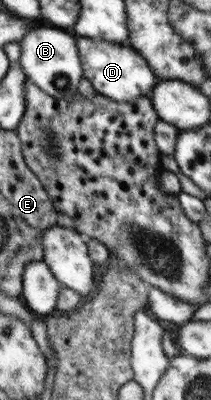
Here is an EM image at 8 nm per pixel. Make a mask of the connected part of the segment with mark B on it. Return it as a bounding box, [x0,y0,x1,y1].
[18,27,84,100]

